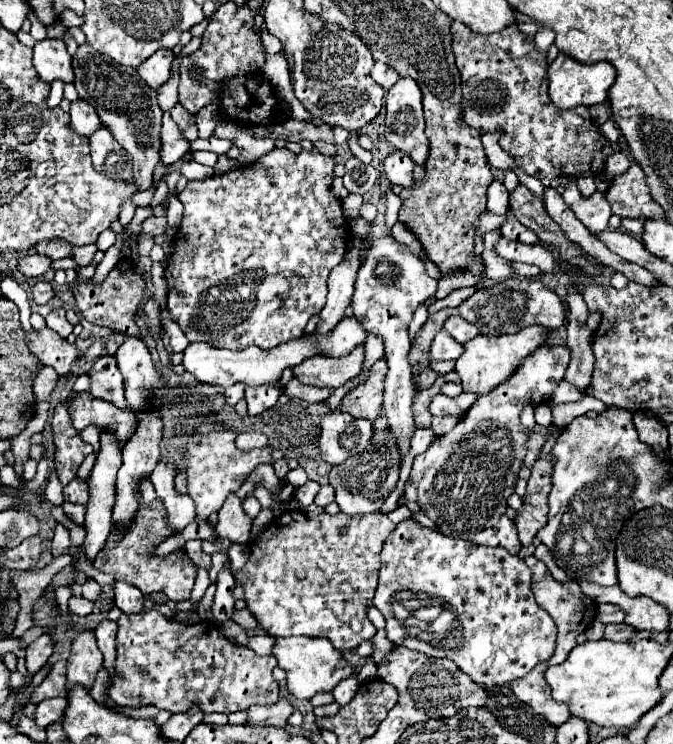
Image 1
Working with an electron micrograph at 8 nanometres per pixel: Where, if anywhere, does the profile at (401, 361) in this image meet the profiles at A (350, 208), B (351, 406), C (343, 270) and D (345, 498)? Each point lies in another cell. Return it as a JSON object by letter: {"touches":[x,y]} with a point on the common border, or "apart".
{"A":"apart","B":{"touches":[384,381]},"C":{"touches":[355,281]},"D":{"touches":[393,433]}}

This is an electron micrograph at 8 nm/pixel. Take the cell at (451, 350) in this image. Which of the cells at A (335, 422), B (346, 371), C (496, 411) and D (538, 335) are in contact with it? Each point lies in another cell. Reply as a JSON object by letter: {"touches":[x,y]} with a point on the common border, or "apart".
{"A":"apart","B":"apart","C":"apart","D":{"touches":[462,352]}}

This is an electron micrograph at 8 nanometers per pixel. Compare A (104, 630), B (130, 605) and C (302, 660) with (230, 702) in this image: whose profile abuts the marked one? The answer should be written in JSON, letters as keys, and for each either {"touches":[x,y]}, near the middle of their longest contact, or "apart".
{"A":{"touches":[116,650]},"B":{"touches":[133,613]},"C":{"touches":[276,659]}}

